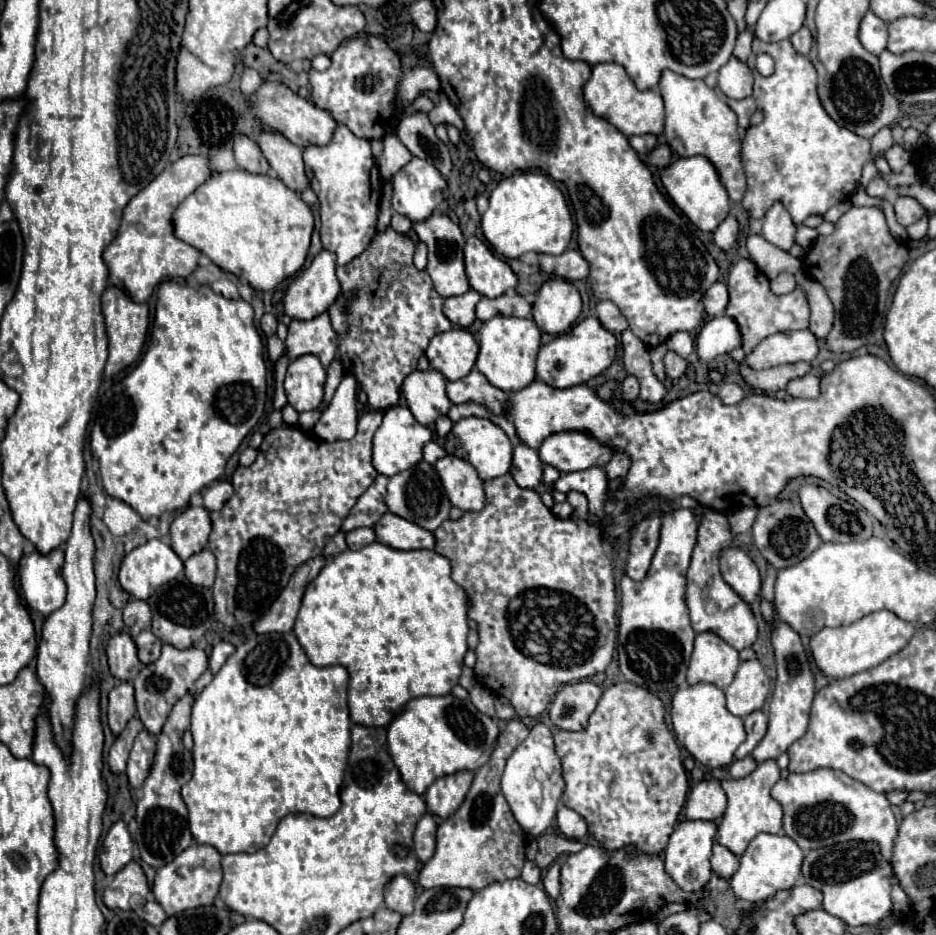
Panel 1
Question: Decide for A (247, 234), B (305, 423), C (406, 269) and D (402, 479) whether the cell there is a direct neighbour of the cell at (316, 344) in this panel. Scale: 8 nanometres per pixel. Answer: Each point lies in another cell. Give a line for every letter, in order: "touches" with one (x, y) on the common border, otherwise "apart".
A: apart
B: apart
C: touches (335, 332)
D: apart

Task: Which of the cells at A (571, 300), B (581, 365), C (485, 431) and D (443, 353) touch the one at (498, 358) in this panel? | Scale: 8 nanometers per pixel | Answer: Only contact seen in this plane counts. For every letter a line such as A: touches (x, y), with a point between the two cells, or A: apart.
A: touches (536, 324)
B: touches (535, 362)
C: apart
D: touches (478, 348)

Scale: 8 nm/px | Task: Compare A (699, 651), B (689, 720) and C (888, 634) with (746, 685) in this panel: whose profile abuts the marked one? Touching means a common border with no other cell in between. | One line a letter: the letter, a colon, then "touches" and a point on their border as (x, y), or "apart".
A: touches (733, 677)
B: touches (728, 709)
C: apart

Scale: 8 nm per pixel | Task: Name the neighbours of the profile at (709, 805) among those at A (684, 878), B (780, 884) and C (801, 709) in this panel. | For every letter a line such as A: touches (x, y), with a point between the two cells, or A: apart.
A: touches (698, 820)
B: apart
C: apart

